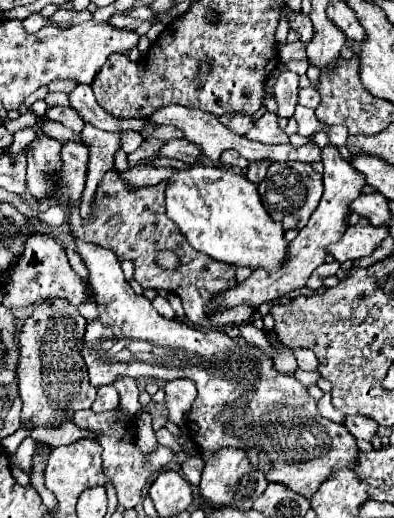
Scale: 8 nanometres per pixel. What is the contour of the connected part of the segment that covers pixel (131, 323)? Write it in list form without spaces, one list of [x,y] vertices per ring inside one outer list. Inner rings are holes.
[[[77,240],[77,254],[83,258],[89,270],[89,282],[93,290],[105,300],[105,308],[99,308],[99,318],[87,324],[85,332],[85,364],[89,368],[89,380],[93,386],[111,384],[117,376],[147,376],[147,378],[191,378],[197,386],[197,400],[194,401],[187,418],[189,438],[201,448],[201,458],[207,460],[221,448],[233,446],[247,452],[251,464],[265,474],[269,482],[279,482],[289,486],[293,492],[313,498],[319,486],[337,470],[357,468],[357,440],[349,434],[343,424],[335,424],[323,418],[317,410],[317,402],[307,394],[307,388],[301,386],[293,376],[285,376],[275,370],[273,360],[263,354],[259,348],[247,344],[243,338],[233,342],[225,332],[219,330],[195,330],[185,322],[163,318],[145,296],[137,296],[129,282],[123,276],[121,262],[117,256],[99,246],[89,244],[87,240]],[[131,342],[143,342],[143,352],[129,352]]]

